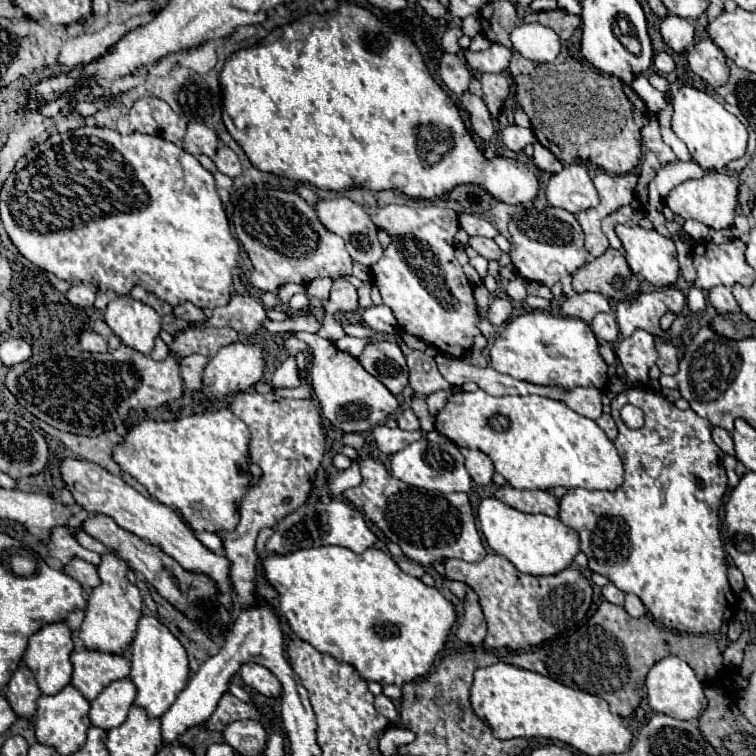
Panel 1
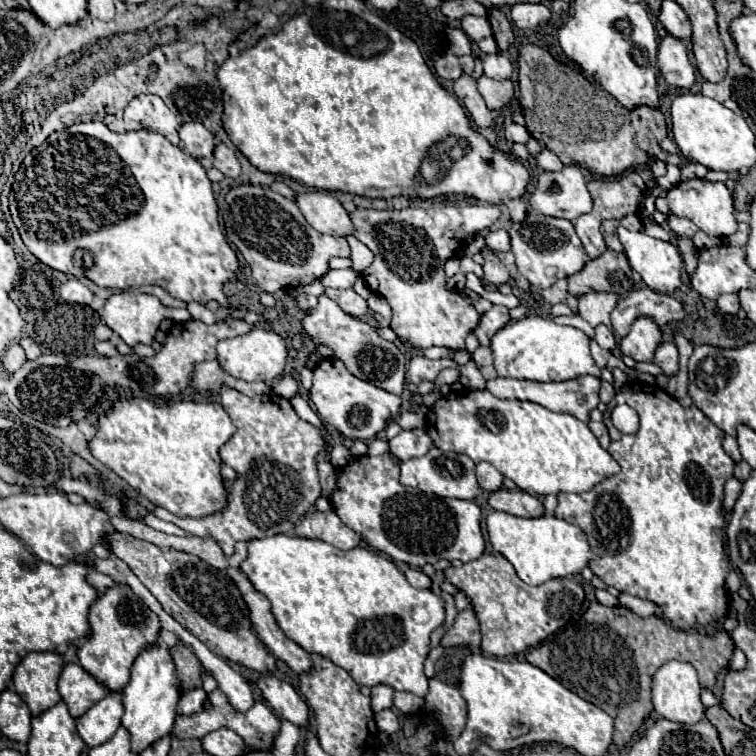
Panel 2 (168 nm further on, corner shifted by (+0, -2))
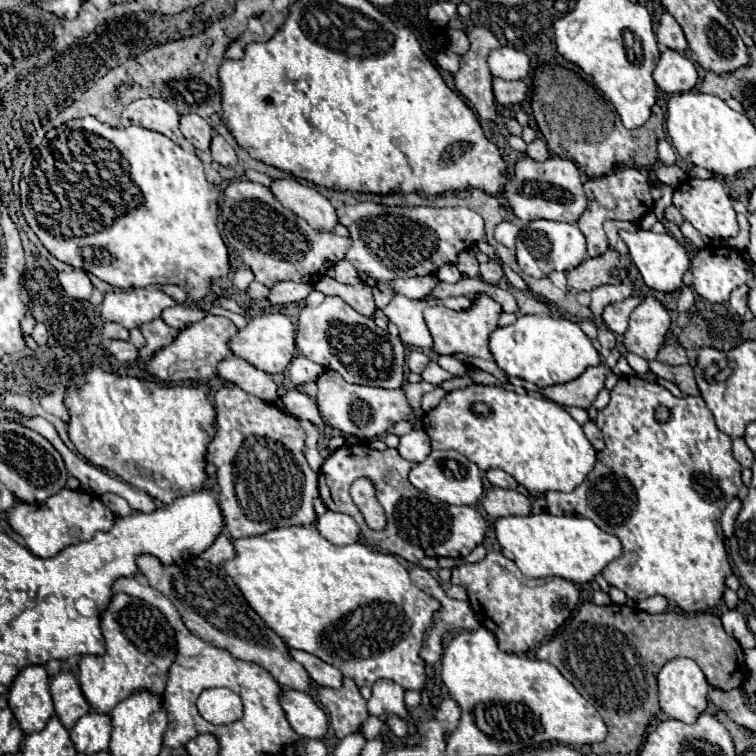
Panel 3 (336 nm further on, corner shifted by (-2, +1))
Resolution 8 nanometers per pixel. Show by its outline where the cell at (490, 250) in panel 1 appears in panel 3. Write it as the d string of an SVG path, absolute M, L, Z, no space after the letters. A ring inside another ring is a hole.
M488 261L488 263L482 263L482 265L480 265L480 279L482 279L484 283L498 285L498 283L502 283L502 277L504 277L502 267L496 265L494 261Z

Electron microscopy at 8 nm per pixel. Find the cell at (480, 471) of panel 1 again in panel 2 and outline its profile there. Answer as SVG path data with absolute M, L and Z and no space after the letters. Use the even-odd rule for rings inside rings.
M478 462L476 464L476 476L478 476L478 484L482 490L486 492L496 492L502 486L502 474L488 462Z

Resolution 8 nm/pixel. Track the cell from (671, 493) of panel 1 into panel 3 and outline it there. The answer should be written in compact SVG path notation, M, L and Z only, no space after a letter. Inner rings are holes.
M624 375L618 379L610 393L610 403L596 415L596 425L606 443L606 449L598 453L596 467L574 491L546 493L548 511L552 515L574 513L588 517L600 529L616 535L622 541L622 557L612 561L604 569L602 577L610 585L622 589L630 599L642 601L662 593L686 613L700 613L716 607L726 589L724 581L728 575L732 575L724 549L720 515L742 489L742 465L732 457L732 439L716 427L714 415L702 397L678 399L666 387L642 381L634 375ZM658 405L666 405L670 409L672 415L668 423L658 423L654 419L654 409Z

